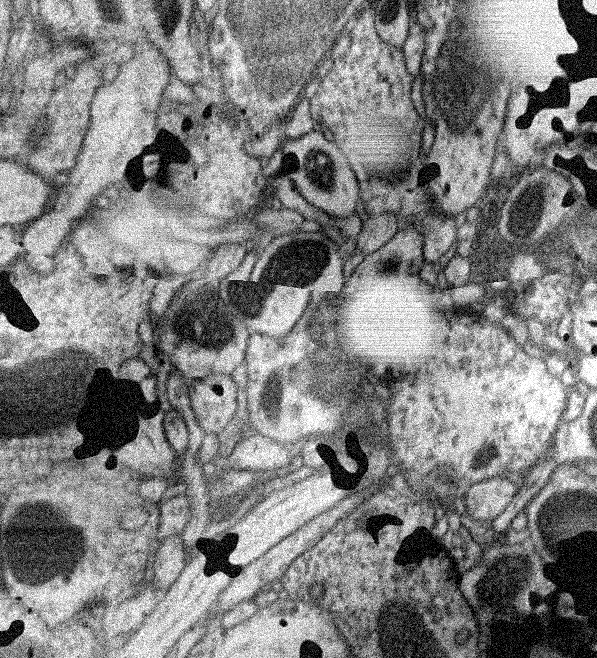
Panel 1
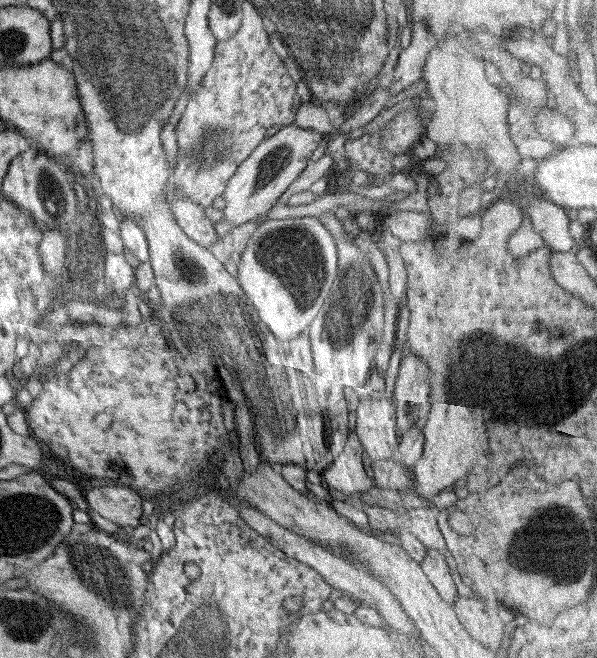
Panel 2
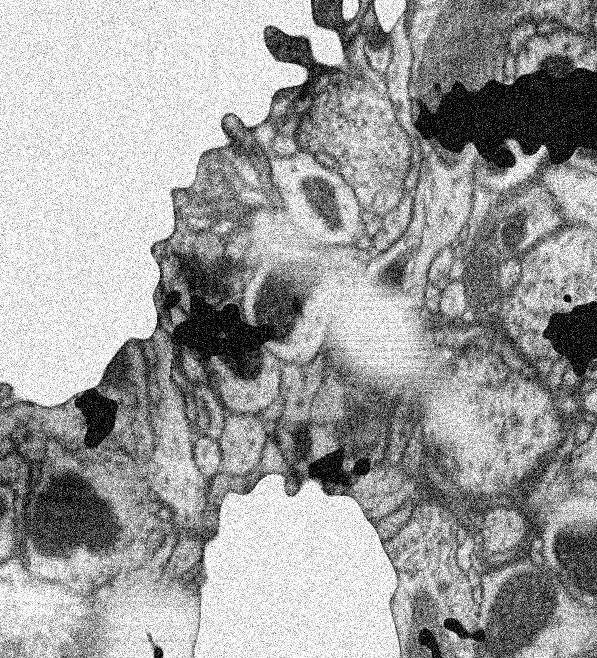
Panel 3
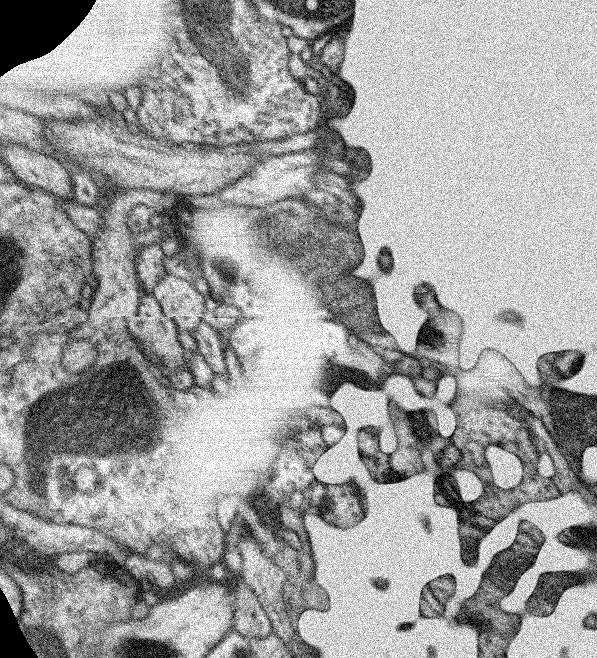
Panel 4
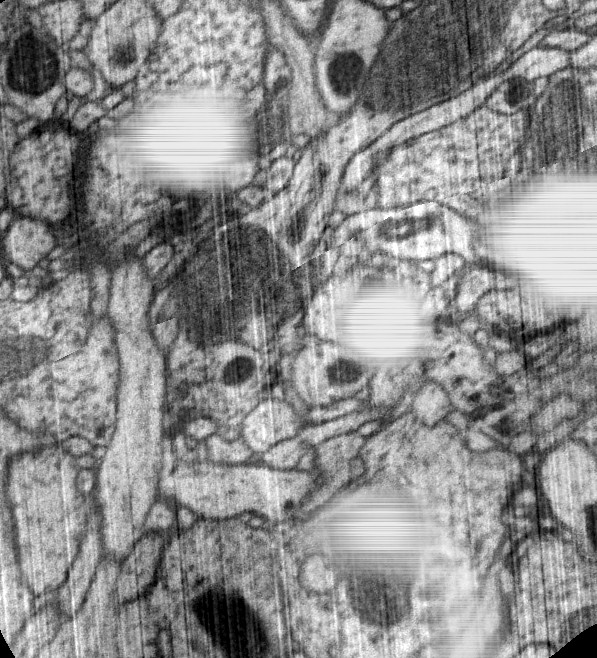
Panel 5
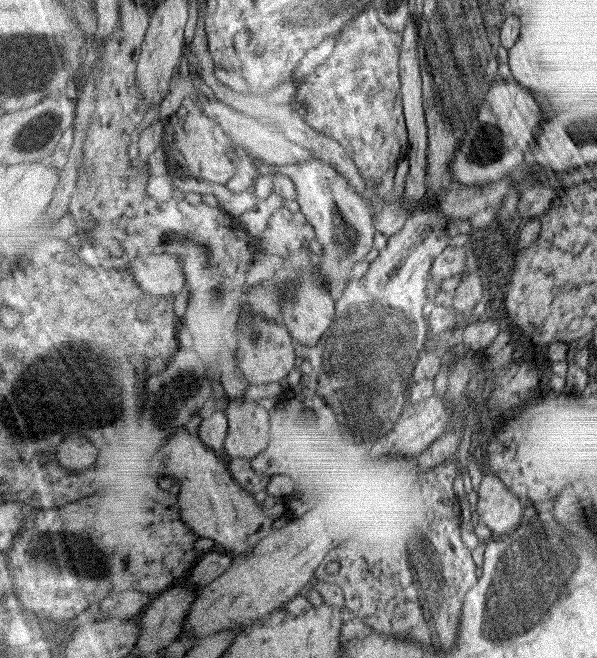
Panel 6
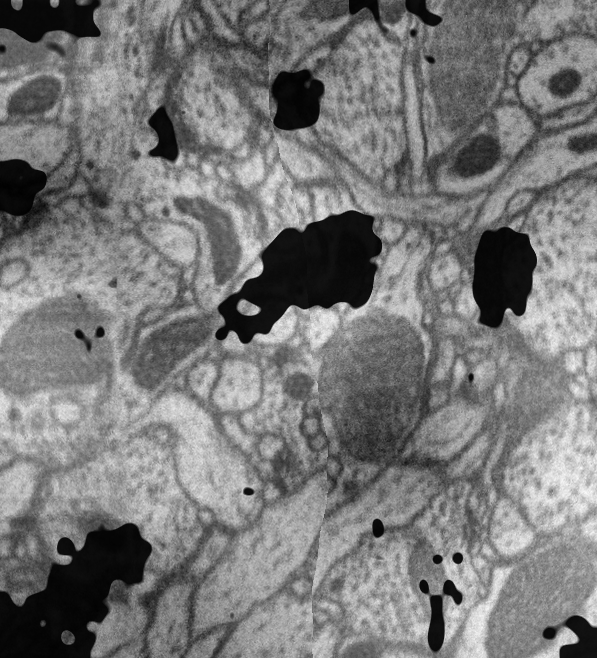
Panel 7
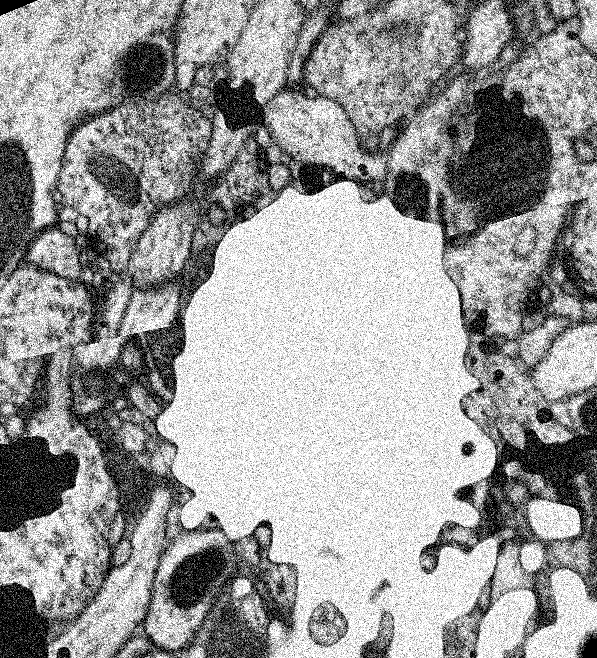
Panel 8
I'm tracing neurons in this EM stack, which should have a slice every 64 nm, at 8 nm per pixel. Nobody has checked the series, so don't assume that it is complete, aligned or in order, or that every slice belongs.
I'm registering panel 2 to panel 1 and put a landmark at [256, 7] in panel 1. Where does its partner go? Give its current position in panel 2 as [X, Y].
[352, 9]

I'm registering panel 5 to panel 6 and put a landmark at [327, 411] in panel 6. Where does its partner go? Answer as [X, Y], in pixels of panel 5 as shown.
[233, 345]

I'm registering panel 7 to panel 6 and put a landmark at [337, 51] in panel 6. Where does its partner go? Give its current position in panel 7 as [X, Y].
[333, 55]

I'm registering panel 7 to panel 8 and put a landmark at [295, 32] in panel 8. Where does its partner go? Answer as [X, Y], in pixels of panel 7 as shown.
[201, 587]

